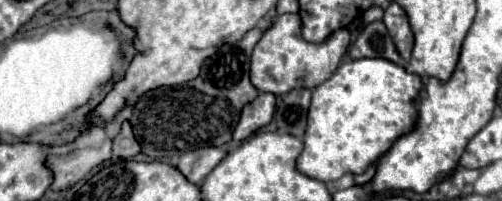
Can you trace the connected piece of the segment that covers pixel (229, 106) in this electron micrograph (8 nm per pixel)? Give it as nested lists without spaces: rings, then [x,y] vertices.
[[[255,27],[241,41],[223,45],[213,57],[205,59],[197,79],[175,87],[159,87],[155,91],[147,91],[135,103],[129,123],[145,155],[151,159],[171,159],[193,151],[203,143],[219,147],[231,141],[231,133],[237,127],[241,109],[259,95],[259,91],[249,81],[249,59],[263,31],[265,29]]]

